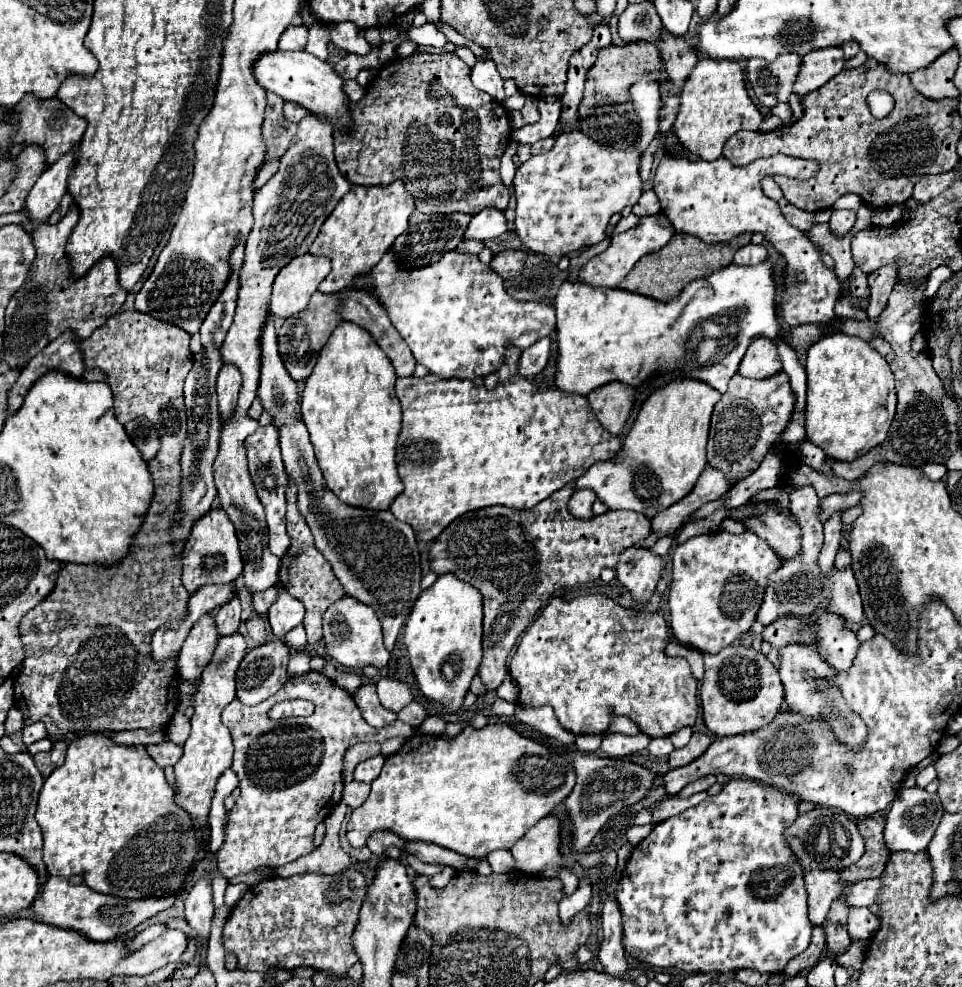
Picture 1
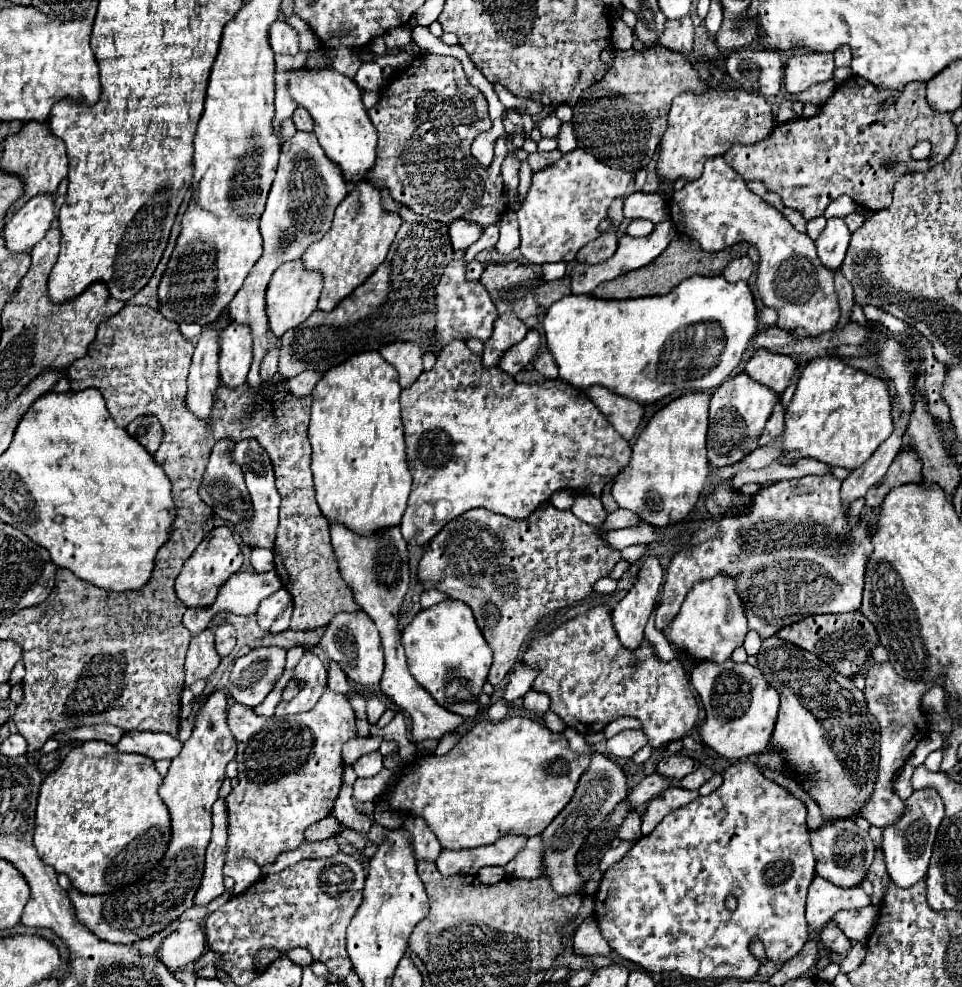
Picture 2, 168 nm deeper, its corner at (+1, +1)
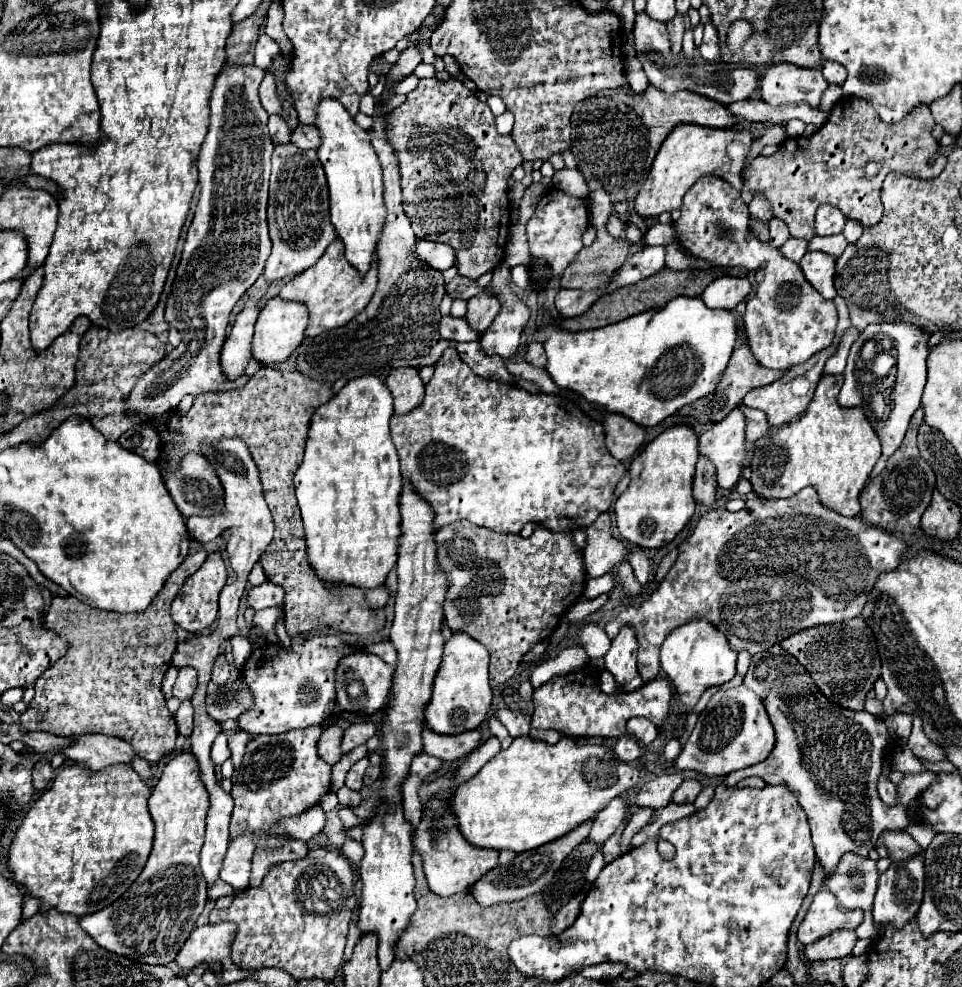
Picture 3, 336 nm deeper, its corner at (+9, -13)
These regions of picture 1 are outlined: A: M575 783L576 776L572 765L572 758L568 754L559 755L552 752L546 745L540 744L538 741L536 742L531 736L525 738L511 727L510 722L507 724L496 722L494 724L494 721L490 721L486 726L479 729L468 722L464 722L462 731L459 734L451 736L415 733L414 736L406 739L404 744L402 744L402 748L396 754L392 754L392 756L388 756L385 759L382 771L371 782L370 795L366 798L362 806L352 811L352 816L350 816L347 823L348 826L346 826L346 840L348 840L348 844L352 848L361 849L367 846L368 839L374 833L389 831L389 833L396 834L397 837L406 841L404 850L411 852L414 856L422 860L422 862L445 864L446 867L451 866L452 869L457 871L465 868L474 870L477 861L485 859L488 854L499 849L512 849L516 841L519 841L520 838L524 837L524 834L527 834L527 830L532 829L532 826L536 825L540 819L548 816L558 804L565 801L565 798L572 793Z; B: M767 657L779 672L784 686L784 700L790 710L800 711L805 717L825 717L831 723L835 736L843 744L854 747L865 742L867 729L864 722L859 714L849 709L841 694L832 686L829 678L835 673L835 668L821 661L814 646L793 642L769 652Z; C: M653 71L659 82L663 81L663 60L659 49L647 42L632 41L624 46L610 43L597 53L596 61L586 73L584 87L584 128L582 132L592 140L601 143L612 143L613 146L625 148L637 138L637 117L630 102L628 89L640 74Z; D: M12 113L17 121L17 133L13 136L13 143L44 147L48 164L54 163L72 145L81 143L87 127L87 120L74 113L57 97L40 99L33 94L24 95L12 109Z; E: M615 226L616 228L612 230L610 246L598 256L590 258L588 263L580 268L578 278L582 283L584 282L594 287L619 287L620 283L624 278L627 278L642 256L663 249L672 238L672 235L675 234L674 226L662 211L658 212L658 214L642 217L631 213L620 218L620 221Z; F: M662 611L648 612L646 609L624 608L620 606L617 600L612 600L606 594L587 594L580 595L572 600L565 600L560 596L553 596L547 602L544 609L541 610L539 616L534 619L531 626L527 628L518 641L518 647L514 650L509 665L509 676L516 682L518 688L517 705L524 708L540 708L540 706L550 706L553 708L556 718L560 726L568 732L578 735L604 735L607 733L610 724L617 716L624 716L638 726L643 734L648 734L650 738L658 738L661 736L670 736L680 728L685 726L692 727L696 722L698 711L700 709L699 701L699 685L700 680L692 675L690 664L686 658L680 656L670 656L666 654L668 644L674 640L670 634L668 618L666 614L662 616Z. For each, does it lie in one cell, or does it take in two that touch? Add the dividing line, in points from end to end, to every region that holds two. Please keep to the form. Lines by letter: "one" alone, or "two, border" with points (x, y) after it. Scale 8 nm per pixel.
A: two, border (406, 842), (428, 841), (447, 847), (467, 857), (474, 857), (477, 860)
B: one
C: one
D: one
E: two, border (639, 217), (635, 224), (612, 237)
F: one

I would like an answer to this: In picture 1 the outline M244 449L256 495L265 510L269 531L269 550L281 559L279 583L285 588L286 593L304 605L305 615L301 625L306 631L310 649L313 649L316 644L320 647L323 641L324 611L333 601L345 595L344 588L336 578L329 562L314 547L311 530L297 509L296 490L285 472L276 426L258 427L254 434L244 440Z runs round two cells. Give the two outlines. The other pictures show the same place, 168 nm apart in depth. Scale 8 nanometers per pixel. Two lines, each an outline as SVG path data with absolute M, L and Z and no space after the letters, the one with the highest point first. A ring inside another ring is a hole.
M260 426L244 440L244 449L248 461L249 474L255 488L256 495L264 506L266 525L269 531L269 550L278 559L283 559L287 554L291 539L287 532L287 491L289 488L289 476L285 472L279 434L276 426Z
M289 481L287 491L287 514L285 516L287 532L291 543L287 554L281 559L279 566L279 583L285 588L286 593L299 600L305 608L305 615L301 625L307 634L307 644L313 649L316 644L322 646L323 641L323 614L333 601L345 595L343 586L336 578L331 565L323 554L314 547L313 537L308 524L301 517L296 505L296 490L292 481Z

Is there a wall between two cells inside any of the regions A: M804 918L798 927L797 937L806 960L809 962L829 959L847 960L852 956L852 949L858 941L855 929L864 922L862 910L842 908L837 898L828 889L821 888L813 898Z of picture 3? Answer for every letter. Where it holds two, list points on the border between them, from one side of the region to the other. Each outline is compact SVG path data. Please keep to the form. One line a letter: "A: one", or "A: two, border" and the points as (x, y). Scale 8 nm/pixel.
A: two, border (854, 930), (833, 930), (802, 947)

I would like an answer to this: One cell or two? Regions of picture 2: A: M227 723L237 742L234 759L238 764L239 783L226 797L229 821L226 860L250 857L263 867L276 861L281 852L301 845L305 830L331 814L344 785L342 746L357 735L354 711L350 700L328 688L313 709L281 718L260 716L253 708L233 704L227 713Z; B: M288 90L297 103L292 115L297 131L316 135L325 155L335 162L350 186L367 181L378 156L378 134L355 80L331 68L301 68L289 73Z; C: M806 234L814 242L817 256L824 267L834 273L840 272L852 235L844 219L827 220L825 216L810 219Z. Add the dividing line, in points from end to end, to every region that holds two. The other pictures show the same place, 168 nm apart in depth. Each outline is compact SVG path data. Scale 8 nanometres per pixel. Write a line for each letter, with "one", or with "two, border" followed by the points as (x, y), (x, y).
A: one
B: two, border (297, 106), (302, 106), (309, 113), (313, 121), (312, 131)
C: two, border (827, 220), (821, 231), (813, 241)

